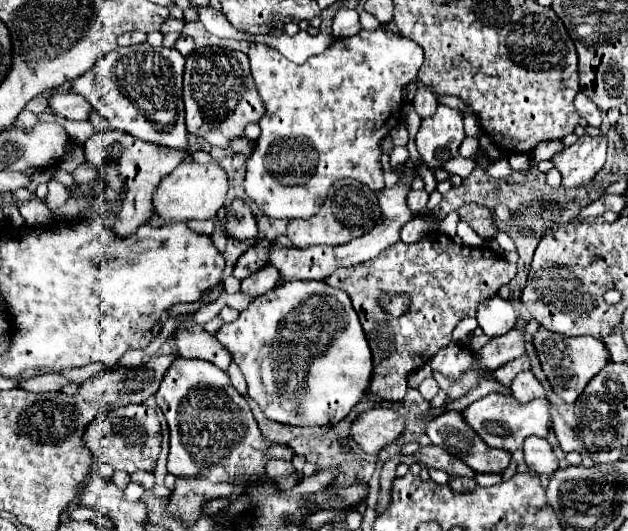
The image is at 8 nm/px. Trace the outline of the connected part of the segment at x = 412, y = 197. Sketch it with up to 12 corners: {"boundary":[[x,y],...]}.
{"boundary":[[410,191],[408,207],[412,211],[424,209],[428,203],[428,191]]}

